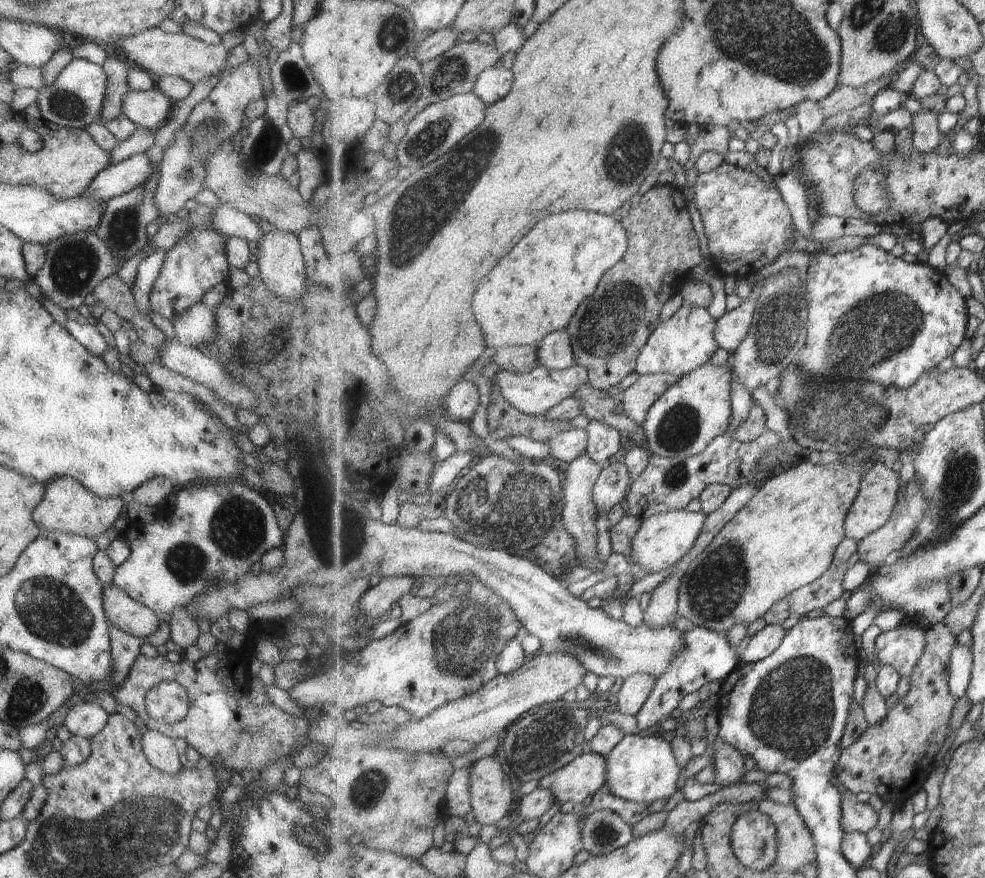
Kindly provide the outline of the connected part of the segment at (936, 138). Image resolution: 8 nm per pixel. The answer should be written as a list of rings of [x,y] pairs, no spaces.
[[[922,108],[914,114],[913,148],[920,153],[930,153],[937,148],[944,134],[937,124],[937,112]]]

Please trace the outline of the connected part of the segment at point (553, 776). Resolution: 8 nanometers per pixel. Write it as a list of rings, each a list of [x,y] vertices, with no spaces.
[[[582,754],[567,766],[542,778],[537,788],[552,792],[559,806],[573,802],[579,808],[588,796],[605,789],[606,764],[607,759],[602,754]]]

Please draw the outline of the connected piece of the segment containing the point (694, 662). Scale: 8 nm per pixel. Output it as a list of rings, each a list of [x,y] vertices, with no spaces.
[[[697,626],[687,631],[685,647],[674,658],[669,671],[656,680],[651,696],[637,714],[638,732],[658,727],[659,722],[667,716],[678,715],[679,704],[687,694],[701,690],[710,682],[724,681],[740,664],[742,664],[741,657],[737,656],[735,648],[731,648],[726,633],[718,633]]]

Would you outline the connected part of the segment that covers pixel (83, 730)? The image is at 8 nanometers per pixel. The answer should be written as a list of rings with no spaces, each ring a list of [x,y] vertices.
[[[75,703],[71,705],[64,716],[62,725],[71,735],[90,739],[97,734],[106,723],[108,714],[95,703]]]

